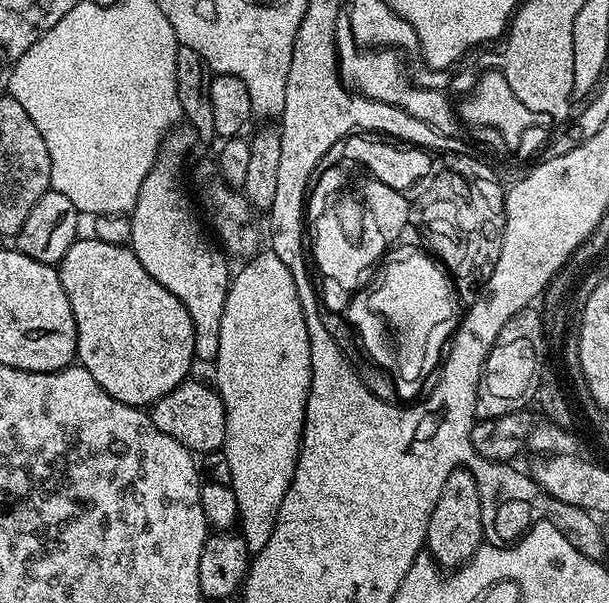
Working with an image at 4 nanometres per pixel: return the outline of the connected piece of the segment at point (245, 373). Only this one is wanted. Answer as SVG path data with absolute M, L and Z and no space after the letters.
M262 251L256 257L252 257L244 262L241 270L232 274L227 291L227 299L223 307L223 323L219 327L219 351L215 368L217 368L217 381L215 388L220 393L225 404L225 418L227 427L225 428L225 443L223 451L227 455L227 464L231 466L231 483L235 499L237 500L237 516L239 518L239 532L244 537L250 554L255 555L263 547L267 547L267 539L271 539L273 528L279 515L279 507L283 503L283 495L287 495L287 487L291 487L291 479L295 475L297 457L301 454L301 432L305 426L305 408L309 398L309 388L311 387L311 347L309 346L309 336L307 335L307 323L305 322L305 312L299 303L299 291L295 287L295 279L291 279L291 271L279 255L272 251Z

